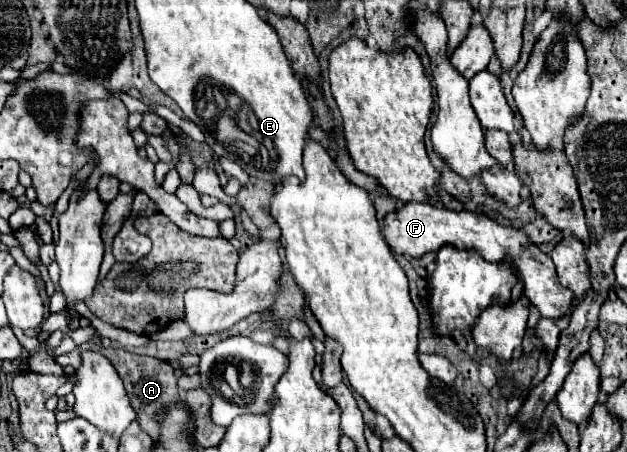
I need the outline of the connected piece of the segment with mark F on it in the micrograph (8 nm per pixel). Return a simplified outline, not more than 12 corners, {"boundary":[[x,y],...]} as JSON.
{"boundary":[[408,202],[384,218],[394,252],[450,244],[510,262],[524,296],[560,320],[574,300],[522,230],[470,210]]}

